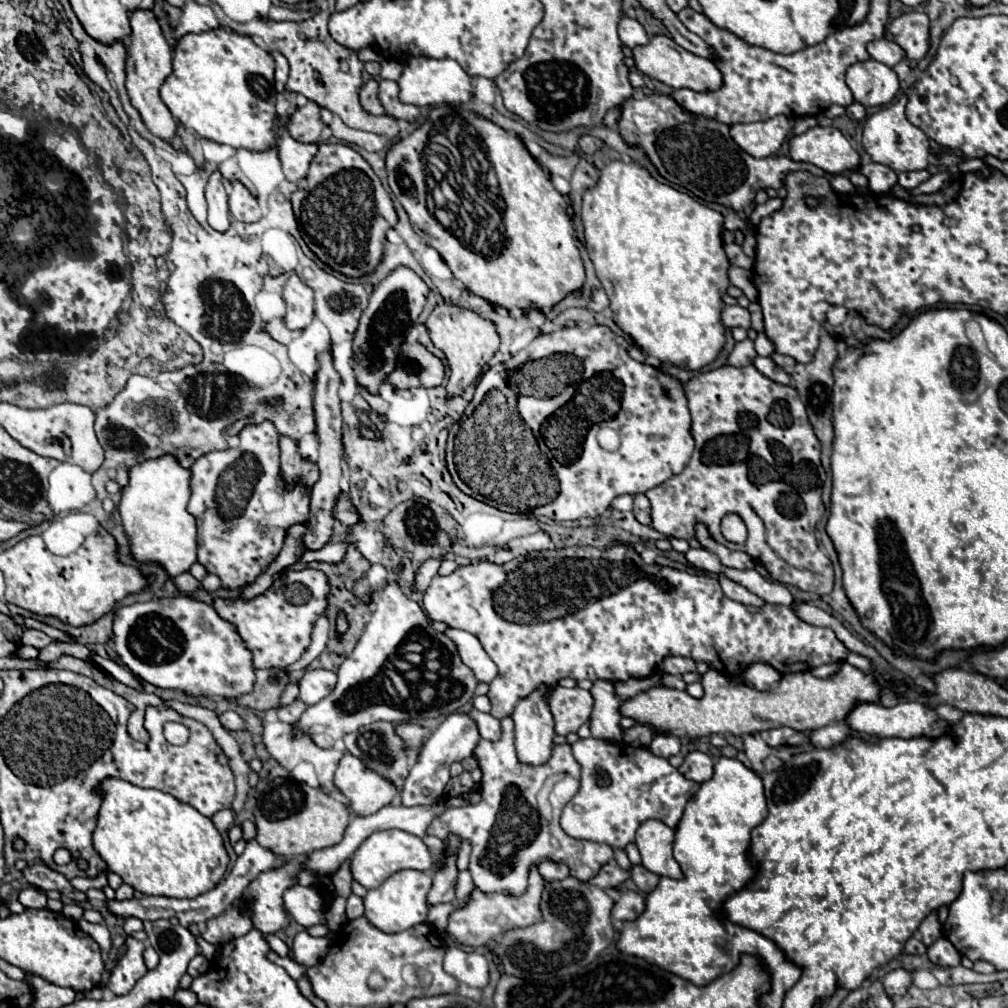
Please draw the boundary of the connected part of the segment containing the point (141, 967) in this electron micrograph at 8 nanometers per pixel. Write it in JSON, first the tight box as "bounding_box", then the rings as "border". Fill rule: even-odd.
{"bounding_box":[108,937,148,995],"border":[[[126,937],[126,953],[116,963],[108,981],[108,987],[114,991],[114,995],[126,995],[136,985],[136,981],[146,975],[148,969],[142,957],[144,949],[146,947],[142,941],[134,937]]]}

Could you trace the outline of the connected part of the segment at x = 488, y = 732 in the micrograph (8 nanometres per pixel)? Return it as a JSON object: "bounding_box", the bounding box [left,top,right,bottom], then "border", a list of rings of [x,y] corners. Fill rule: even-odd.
{"bounding_box":[470,709,502,741],"border":[[[472,709],[470,715],[472,715],[474,721],[478,723],[478,729],[480,729],[482,739],[488,739],[488,741],[500,739],[502,727],[500,727],[500,721],[498,721],[498,719],[494,719],[490,713],[482,713],[482,711],[478,711],[478,709]]]}

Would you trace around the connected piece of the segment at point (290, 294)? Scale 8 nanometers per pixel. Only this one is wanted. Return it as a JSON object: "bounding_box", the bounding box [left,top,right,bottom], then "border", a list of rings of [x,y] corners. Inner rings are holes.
{"bounding_box":[284,275,314,329],"border":[[[292,275],[284,285],[286,317],[284,323],[288,329],[306,329],[314,317],[314,293],[306,287],[296,275]]]}

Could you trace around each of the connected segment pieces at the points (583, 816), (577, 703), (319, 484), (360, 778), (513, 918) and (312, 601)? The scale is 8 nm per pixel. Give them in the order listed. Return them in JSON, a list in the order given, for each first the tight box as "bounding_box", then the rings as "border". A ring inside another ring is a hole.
[{"bounding_box":[562,739,700,849],"border":[[[578,739],[572,743],[572,753],[582,767],[582,783],[572,801],[562,809],[562,829],[576,839],[608,843],[610,847],[624,849],[634,841],[638,825],[648,819],[660,819],[668,827],[676,827],[688,799],[700,789],[696,781],[686,779],[666,759],[652,755],[644,747],[630,747],[626,743],[614,745],[606,741]],[[598,773],[610,777],[608,785],[596,781]],[[644,785],[650,785],[644,789]]]},{"bounding_box":[548,687,592,735],"border":[[[554,687],[548,705],[554,717],[554,729],[558,735],[568,735],[578,731],[578,727],[588,721],[590,711],[592,711],[592,695],[590,691],[584,691],[580,687],[574,689],[564,689],[564,687]]]},{"bounding_box":[304,353,344,549],"border":[[[324,353],[322,357],[322,367],[316,375],[314,381],[314,413],[316,413],[316,429],[320,435],[320,457],[318,457],[318,467],[320,467],[320,479],[314,483],[312,493],[310,493],[310,521],[308,521],[308,533],[304,535],[304,545],[306,549],[322,549],[332,535],[334,527],[334,517],[332,509],[336,503],[336,497],[340,495],[340,461],[344,455],[342,447],[342,413],[340,413],[340,399],[338,399],[338,387],[340,387],[340,375],[332,367],[332,357],[330,353]]]},{"bounding_box":[336,753,398,815],"border":[[[346,753],[336,769],[336,787],[350,799],[356,815],[372,815],[398,797],[394,783],[388,783],[376,771],[368,771],[352,753]]]},{"bounding_box":[446,865,544,949],"border":[[[536,865],[530,867],[528,889],[520,897],[512,897],[512,895],[504,895],[504,893],[484,893],[478,887],[474,887],[468,903],[466,905],[456,905],[456,909],[450,913],[448,925],[446,925],[446,935],[454,943],[468,945],[468,947],[476,949],[480,945],[488,945],[490,941],[496,941],[508,929],[528,927],[532,923],[538,923],[542,919],[542,915],[540,915],[542,889],[544,889],[544,881],[542,881]]]},{"bounding_box":[212,569,330,669],"border":[[[300,569],[300,571],[282,571],[278,579],[274,579],[272,587],[254,599],[222,599],[216,597],[212,607],[220,617],[234,623],[240,637],[246,641],[248,649],[254,655],[256,669],[272,669],[272,667],[288,667],[296,663],[302,653],[308,649],[312,627],[316,619],[324,615],[328,607],[330,585],[328,577],[318,569]]]}]

